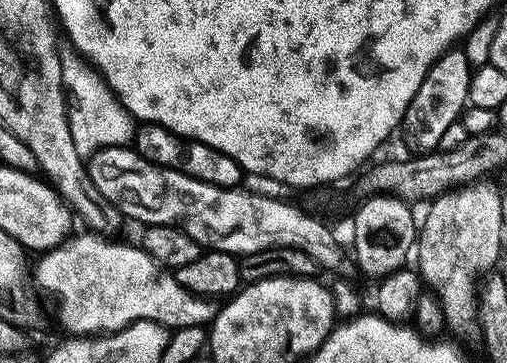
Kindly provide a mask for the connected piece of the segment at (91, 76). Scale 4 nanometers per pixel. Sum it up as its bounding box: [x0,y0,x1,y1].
[62,54,136,157]

